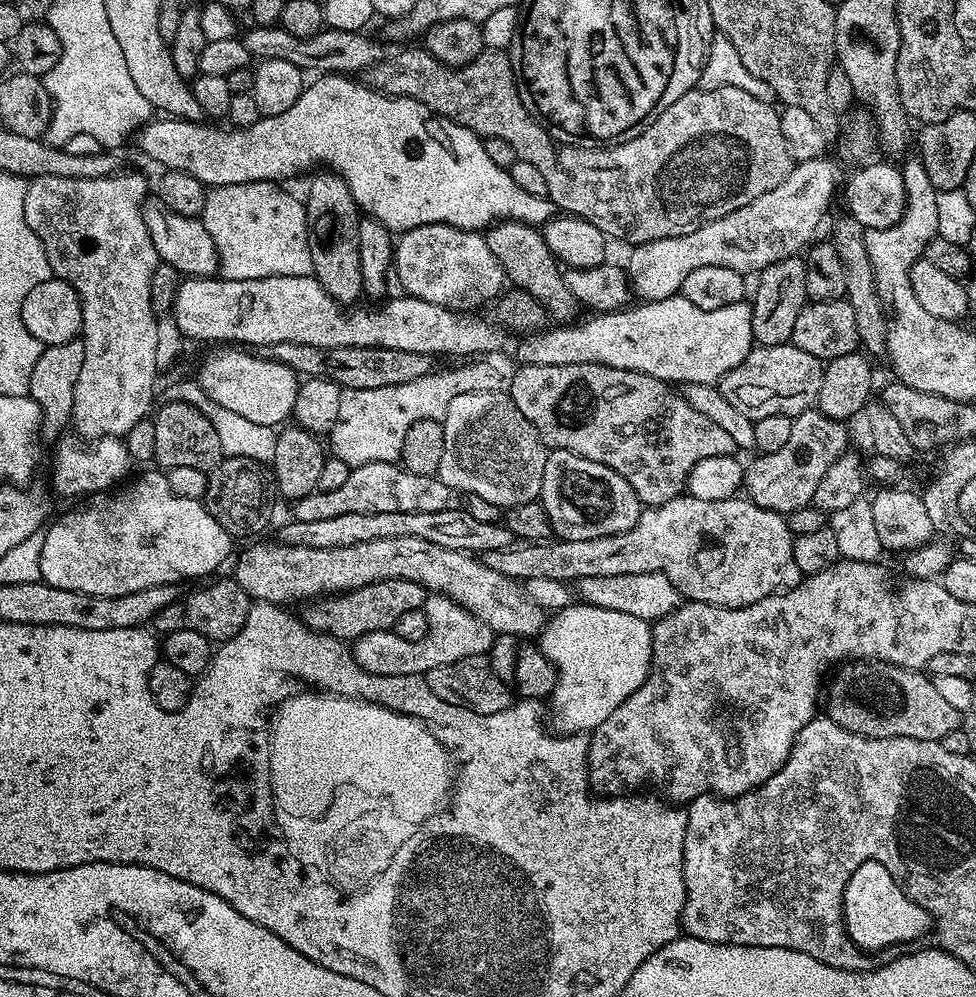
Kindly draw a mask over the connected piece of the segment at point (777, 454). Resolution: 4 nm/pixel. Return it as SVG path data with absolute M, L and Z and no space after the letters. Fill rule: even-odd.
M815 406L800 412L793 419L790 439L778 450L757 455L757 460L745 467L742 488L747 499L781 514L802 510L811 504L814 490L818 490L818 482L822 482L826 470L849 451L848 427L845 421L830 418Z

